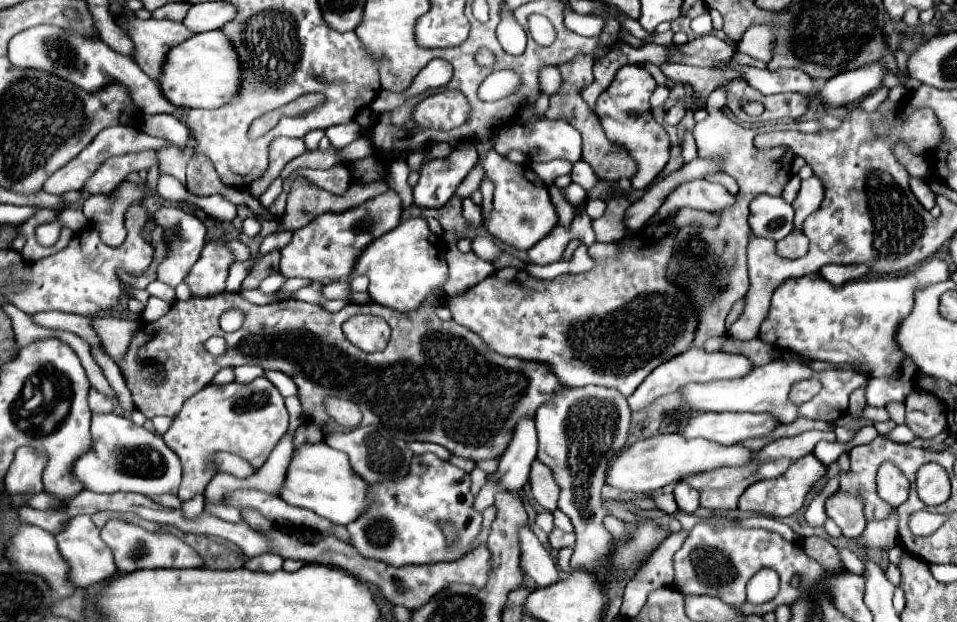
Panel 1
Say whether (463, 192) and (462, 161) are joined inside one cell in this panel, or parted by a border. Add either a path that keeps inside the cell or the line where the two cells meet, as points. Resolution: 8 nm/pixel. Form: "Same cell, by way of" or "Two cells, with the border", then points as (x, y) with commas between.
Two cells, with the border (455, 195), (458, 186), (460, 186), (460, 184), (467, 178), (467, 175), (470, 173), (470, 170), (472, 170), (472, 168), (477, 164), (478, 160)

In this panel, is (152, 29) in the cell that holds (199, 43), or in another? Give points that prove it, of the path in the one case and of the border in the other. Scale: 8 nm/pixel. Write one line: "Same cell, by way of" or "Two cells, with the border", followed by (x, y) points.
Two cells, with the border (157, 81), (160, 77), (161, 69), (163, 69), (167, 53), (174, 46), (187, 41), (193, 34)

